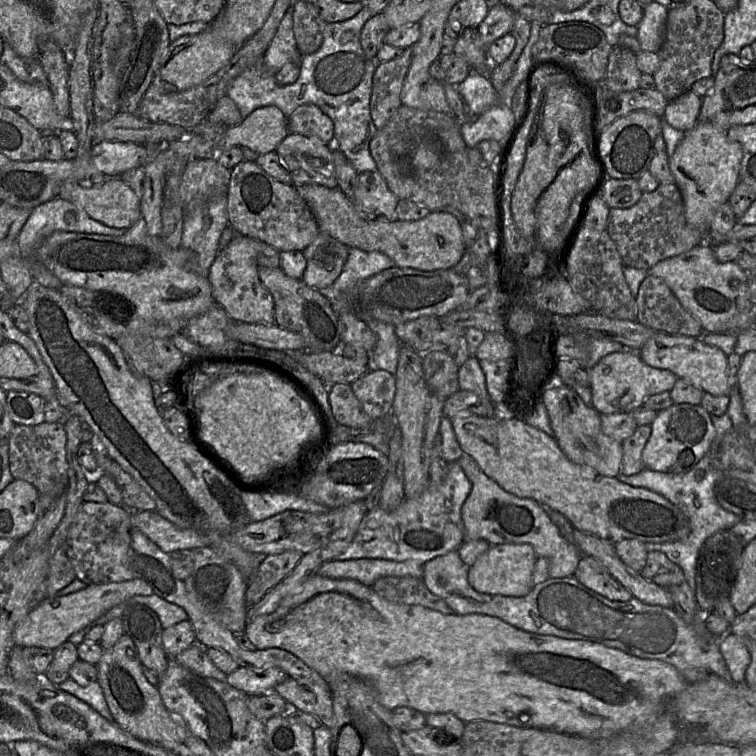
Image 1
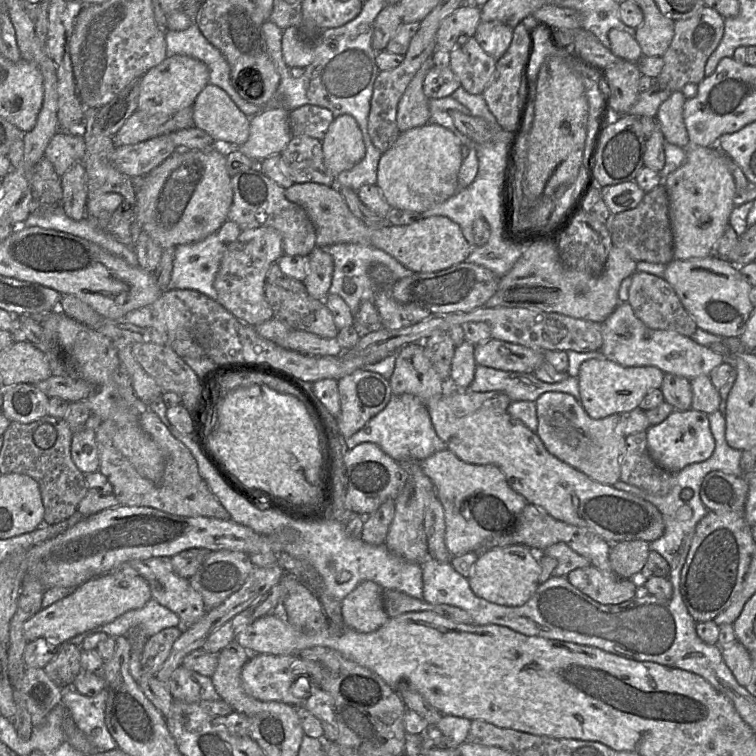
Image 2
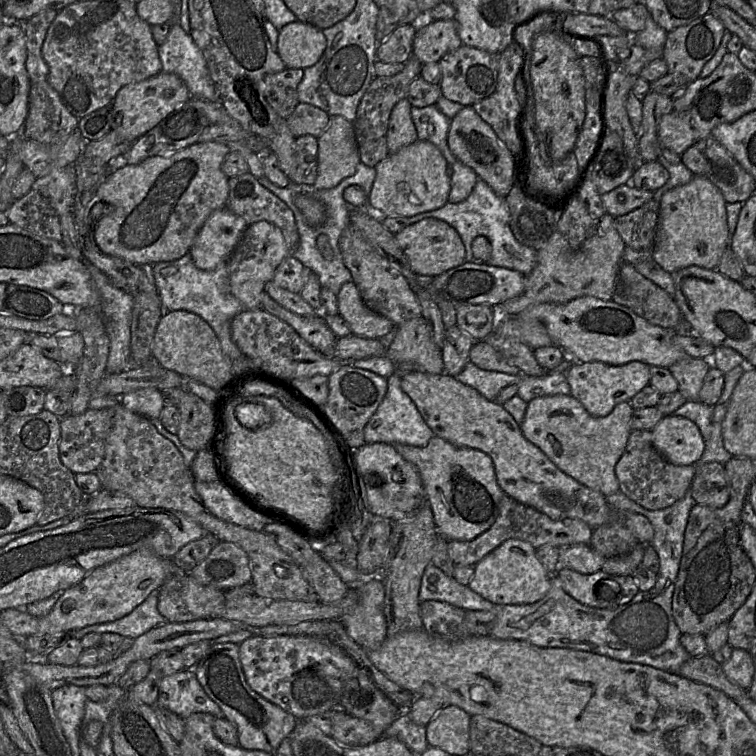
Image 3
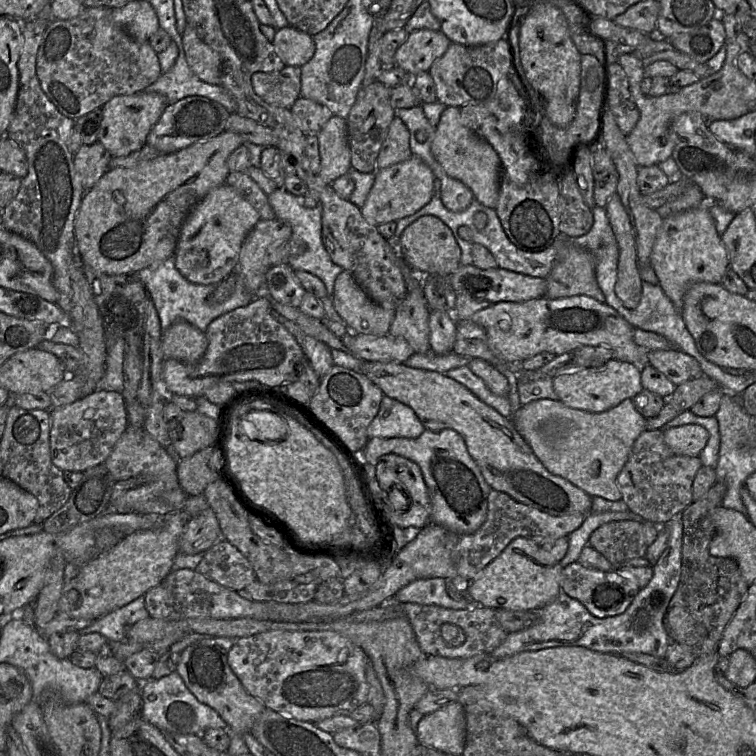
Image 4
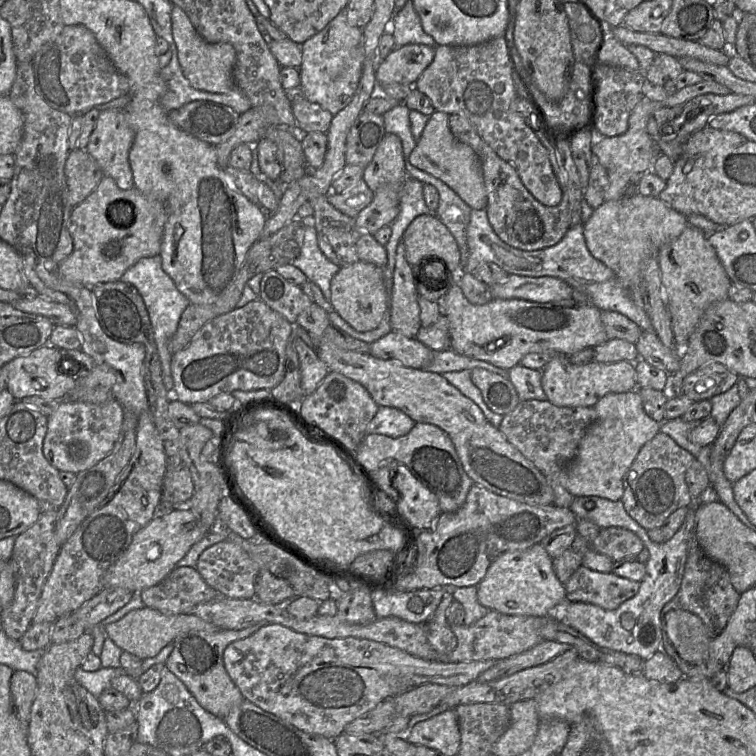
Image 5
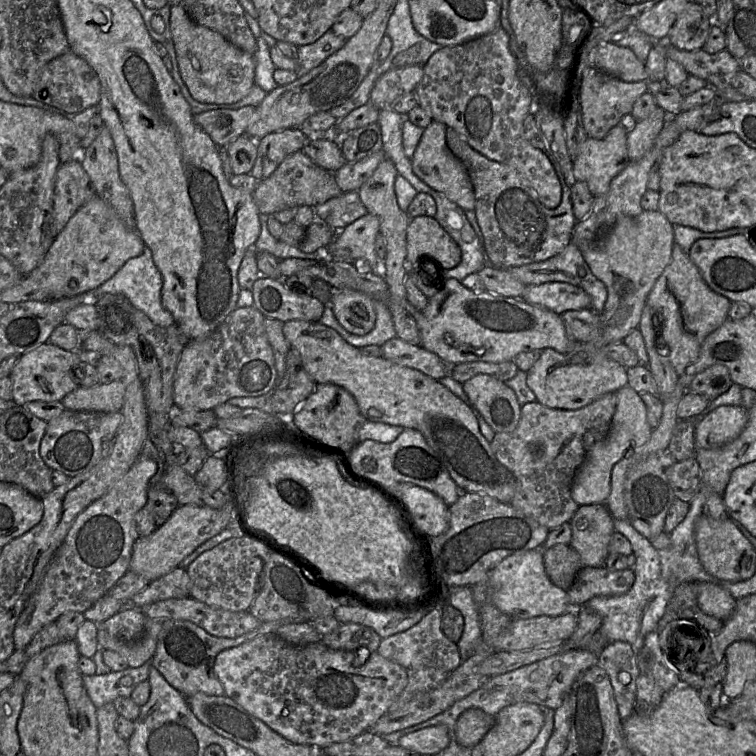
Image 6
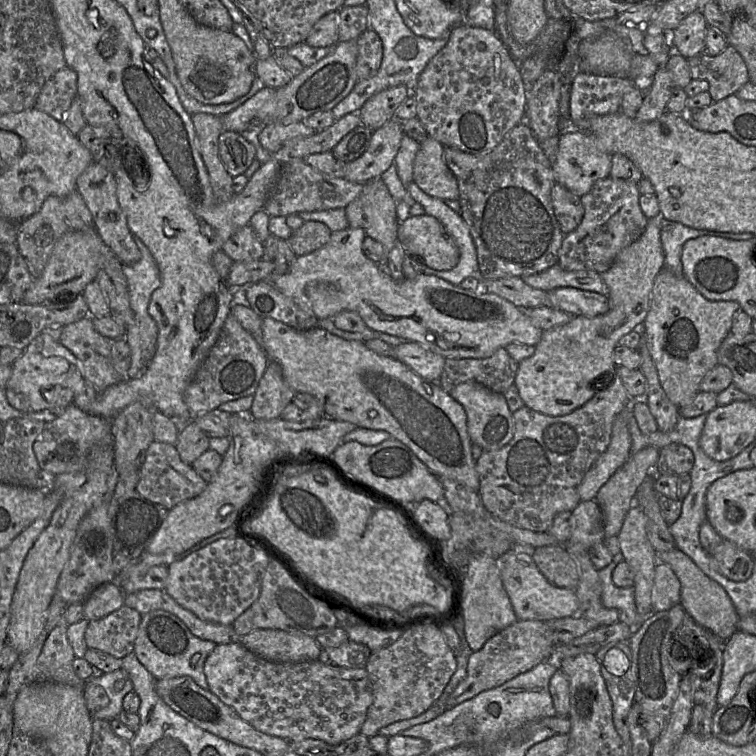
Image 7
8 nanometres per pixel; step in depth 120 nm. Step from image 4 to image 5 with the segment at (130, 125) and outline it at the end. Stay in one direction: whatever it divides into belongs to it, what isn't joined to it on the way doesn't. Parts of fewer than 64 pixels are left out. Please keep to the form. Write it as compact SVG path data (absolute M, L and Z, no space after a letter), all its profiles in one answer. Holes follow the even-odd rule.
M108 108L100 111L86 147L103 174L113 178L123 190L134 187L128 161L133 141L134 131L128 125L123 110Z

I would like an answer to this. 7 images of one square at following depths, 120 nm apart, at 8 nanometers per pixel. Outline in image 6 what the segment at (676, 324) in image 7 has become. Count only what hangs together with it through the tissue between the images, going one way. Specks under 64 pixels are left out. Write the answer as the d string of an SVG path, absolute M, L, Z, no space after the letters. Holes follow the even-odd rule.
M674 244L671 262L648 295L647 306L653 310L657 352L668 357L678 376L697 360L705 338L729 318L731 303L707 285L689 253Z

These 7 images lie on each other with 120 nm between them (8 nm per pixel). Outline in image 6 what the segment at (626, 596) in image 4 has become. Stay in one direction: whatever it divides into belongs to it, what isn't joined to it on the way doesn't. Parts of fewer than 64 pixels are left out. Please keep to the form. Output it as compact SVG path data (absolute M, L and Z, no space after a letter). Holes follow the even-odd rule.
M583 566L567 590L573 608L585 605L594 596L617 596L626 593L635 581L631 568L610 570L604 566Z

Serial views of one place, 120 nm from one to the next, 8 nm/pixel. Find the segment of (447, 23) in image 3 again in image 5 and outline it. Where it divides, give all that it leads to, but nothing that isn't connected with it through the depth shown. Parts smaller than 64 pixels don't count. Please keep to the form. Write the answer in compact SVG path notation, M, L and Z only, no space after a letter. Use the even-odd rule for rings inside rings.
M406 44L395 47L384 60L379 62L376 71L378 92L382 85L392 83L414 86L419 76L433 61L434 55L435 49L423 44Z

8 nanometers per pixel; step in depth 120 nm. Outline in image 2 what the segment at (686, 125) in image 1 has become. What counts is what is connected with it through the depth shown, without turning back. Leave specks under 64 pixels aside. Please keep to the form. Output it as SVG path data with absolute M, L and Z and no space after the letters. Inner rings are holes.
M681 91L672 94L660 105L656 121L665 140L683 149L689 147L689 136L683 119L683 109L687 98Z

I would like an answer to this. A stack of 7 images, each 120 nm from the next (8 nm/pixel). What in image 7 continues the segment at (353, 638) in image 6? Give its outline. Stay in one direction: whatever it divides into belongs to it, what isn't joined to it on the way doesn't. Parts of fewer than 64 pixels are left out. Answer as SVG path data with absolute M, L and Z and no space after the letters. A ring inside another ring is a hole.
M348 640L334 648L321 649L320 659L344 668L365 668L372 651L365 645Z

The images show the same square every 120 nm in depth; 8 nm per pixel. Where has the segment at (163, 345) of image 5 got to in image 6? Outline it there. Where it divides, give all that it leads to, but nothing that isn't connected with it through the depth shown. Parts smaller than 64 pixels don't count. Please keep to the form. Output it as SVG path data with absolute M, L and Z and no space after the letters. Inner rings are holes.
M145 245L143 252L139 256L127 260L110 279L91 293L91 297L96 298L103 294L122 295L126 297L135 308L142 310L154 324L160 327L169 327L175 324L175 321L172 314L162 305L162 286L163 278L161 272L155 266L151 250Z

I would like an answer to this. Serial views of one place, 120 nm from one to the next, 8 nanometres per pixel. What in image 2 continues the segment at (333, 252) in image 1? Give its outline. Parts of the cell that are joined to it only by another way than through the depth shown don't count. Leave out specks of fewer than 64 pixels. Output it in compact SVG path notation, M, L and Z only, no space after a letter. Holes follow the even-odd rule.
M316 246L306 258L307 275L302 283L309 296L318 300L324 300L329 294L332 282L333 258L319 246Z

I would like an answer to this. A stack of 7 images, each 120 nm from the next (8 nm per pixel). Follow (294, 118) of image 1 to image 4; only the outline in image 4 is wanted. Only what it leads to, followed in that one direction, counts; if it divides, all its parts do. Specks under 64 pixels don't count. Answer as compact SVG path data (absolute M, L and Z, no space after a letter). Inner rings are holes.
M302 96L295 101L291 111L305 134L318 134L334 115L326 106Z

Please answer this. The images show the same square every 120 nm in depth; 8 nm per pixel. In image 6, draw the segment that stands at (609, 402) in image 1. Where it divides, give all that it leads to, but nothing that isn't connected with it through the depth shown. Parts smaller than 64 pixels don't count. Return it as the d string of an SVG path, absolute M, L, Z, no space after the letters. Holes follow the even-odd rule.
M574 342L568 353L560 353L551 348L541 350L541 355L527 372L526 383L533 391L536 401L548 408L576 410L590 404L609 392L616 392L628 385L627 368L604 354L604 346L589 342Z

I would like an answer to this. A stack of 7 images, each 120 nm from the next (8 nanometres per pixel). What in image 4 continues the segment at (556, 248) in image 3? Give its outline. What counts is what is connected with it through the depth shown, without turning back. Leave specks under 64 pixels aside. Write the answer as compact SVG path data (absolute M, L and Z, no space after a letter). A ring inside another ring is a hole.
M563 242L545 279L546 291L543 297L548 299L584 295L606 303L596 280L594 256L572 242Z

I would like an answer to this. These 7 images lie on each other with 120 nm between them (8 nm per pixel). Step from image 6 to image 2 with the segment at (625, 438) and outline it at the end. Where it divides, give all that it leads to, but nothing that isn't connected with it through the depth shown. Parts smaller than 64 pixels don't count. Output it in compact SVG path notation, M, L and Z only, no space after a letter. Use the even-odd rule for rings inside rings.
M557 391L543 393L535 404L536 434L553 456L601 484L612 486L620 480L620 460L625 453L625 437L616 432L620 414L592 419L572 395Z

